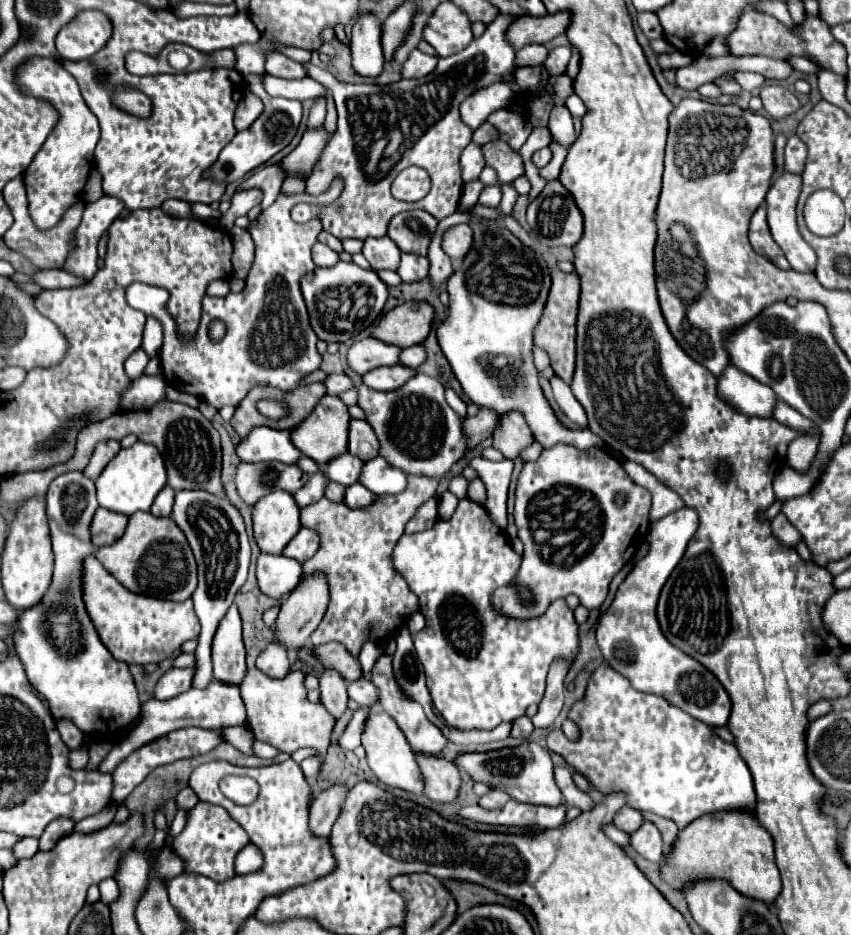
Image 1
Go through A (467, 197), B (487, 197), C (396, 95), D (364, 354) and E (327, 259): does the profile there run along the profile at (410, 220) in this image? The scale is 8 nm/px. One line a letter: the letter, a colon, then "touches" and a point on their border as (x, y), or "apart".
A: apart
B: apart
C: touches (410, 210)
D: apart
E: apart

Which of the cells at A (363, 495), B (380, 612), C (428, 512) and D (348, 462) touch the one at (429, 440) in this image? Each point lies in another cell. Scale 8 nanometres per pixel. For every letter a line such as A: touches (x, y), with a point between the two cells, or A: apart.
A: apart
B: touches (421, 475)
C: apart
D: apart

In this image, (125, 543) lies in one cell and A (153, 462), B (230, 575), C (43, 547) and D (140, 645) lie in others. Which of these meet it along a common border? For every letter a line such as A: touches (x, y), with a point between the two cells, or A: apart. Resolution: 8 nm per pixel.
A: touches (138, 511)
B: touches (191, 551)
C: apart
D: touches (131, 590)

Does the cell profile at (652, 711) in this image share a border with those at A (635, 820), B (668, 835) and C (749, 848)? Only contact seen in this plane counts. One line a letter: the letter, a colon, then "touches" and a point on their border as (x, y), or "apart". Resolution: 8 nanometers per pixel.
A: touches (634, 808)
B: touches (663, 817)
C: touches (716, 812)

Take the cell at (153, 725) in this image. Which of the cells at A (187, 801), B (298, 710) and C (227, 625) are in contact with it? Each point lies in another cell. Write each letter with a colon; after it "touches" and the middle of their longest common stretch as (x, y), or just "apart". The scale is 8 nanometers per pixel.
A: apart
B: touches (243, 703)
C: touches (226, 682)

